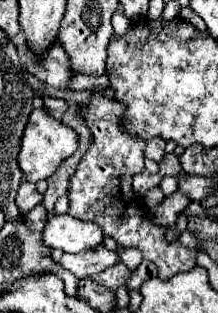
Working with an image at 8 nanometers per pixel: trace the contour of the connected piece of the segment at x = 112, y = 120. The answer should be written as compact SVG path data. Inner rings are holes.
M92 89L92 101L82 107L86 125L94 135L94 143L78 163L76 173L70 177L70 209L68 213L80 221L94 221L100 229L114 237L122 247L134 245L140 247L144 259L150 259L158 267L160 279L170 279L180 271L188 271L196 265L196 253L188 247L182 247L178 241L166 243L164 229L154 225L142 201L130 187L132 175L144 171L144 147L146 141L138 135L126 131L124 111L126 107L114 99L104 97L104 89Z

